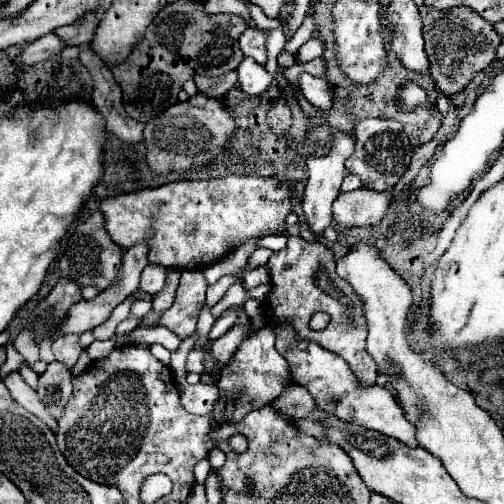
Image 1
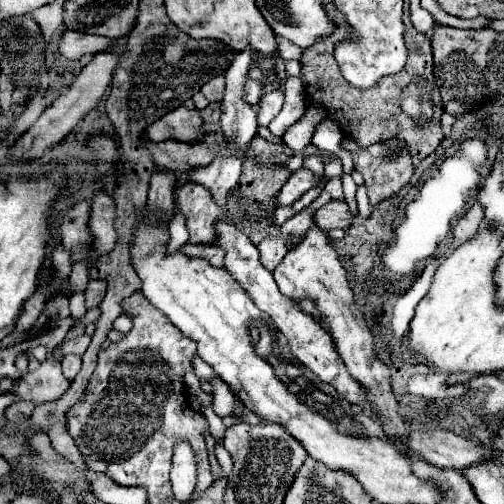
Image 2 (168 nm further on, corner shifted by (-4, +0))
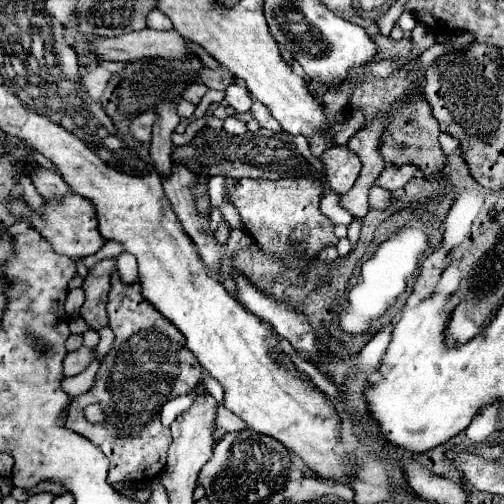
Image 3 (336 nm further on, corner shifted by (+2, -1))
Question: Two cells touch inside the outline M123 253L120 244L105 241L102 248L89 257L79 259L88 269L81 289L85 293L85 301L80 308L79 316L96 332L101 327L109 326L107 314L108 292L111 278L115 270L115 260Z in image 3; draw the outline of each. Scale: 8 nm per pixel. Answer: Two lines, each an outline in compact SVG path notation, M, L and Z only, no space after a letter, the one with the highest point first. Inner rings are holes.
M105 241L104 245L102 245L102 248L94 253L94 255L84 257L83 259L79 259L79 261L80 263L84 264L87 269L91 269L91 267L96 266L106 258L116 260L120 253L123 253L120 244L113 241Z
M106 258L88 269L88 275L83 280L84 285L81 285L85 301L80 308L79 316L96 332L101 327L109 326L107 302L114 270L115 259Z

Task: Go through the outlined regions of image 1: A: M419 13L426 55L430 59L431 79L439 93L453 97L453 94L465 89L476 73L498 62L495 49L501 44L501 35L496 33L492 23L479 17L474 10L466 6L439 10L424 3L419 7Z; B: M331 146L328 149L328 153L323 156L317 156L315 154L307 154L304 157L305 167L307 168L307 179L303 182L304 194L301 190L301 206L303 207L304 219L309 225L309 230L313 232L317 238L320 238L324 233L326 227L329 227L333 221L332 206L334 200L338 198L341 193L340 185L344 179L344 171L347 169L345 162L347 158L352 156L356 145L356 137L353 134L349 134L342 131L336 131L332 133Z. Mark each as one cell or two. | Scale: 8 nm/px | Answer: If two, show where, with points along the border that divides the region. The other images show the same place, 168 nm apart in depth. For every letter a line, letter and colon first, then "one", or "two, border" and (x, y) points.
A: one
B: one

